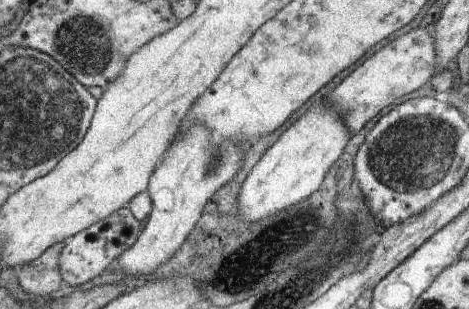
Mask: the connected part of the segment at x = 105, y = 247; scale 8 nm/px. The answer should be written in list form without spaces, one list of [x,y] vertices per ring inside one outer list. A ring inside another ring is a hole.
[[[125,206],[104,218],[103,221],[96,222],[83,232],[69,237],[60,252],[60,273],[64,277],[64,282],[79,288],[80,284],[93,280],[103,270],[112,267],[119,254],[123,254],[133,244],[136,244],[141,233],[139,220],[133,216],[129,207]]]

